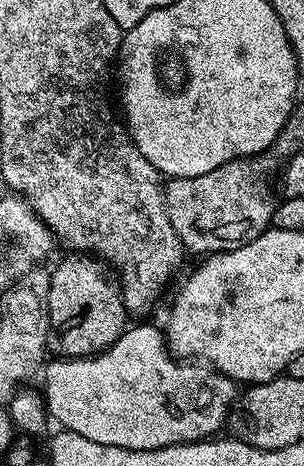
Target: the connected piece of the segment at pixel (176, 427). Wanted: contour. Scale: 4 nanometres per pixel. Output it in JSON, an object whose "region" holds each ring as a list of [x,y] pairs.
{"region":[[[137,322],[134,326],[126,327],[125,333],[120,336],[105,352],[99,352],[95,356],[78,356],[76,358],[53,358],[44,365],[45,388],[43,395],[48,415],[53,416],[61,423],[60,427],[67,432],[83,434],[83,438],[91,438],[91,442],[99,442],[103,446],[119,446],[127,450],[159,450],[172,444],[195,444],[198,440],[207,440],[218,435],[220,428],[226,427],[229,413],[239,396],[239,388],[235,381],[218,372],[216,368],[204,362],[190,362],[185,358],[178,358],[169,351],[164,331],[156,328],[149,322]]]}

